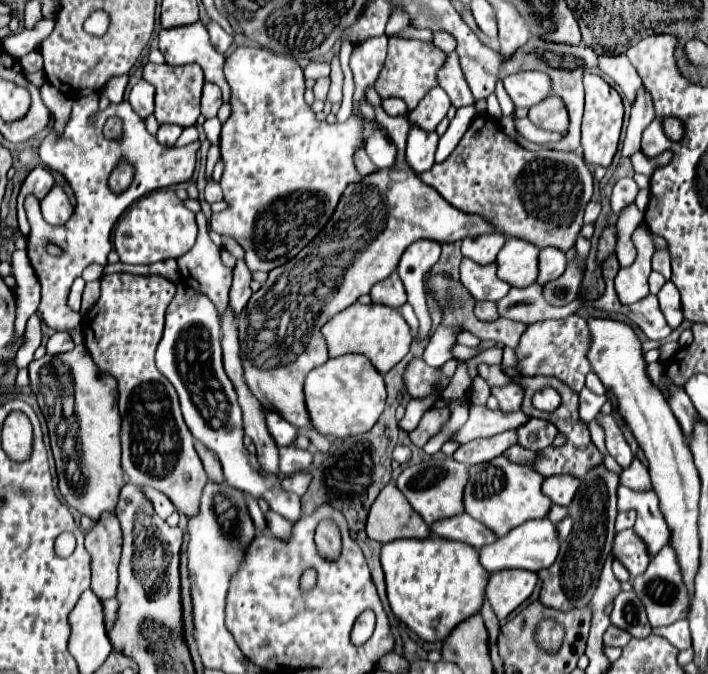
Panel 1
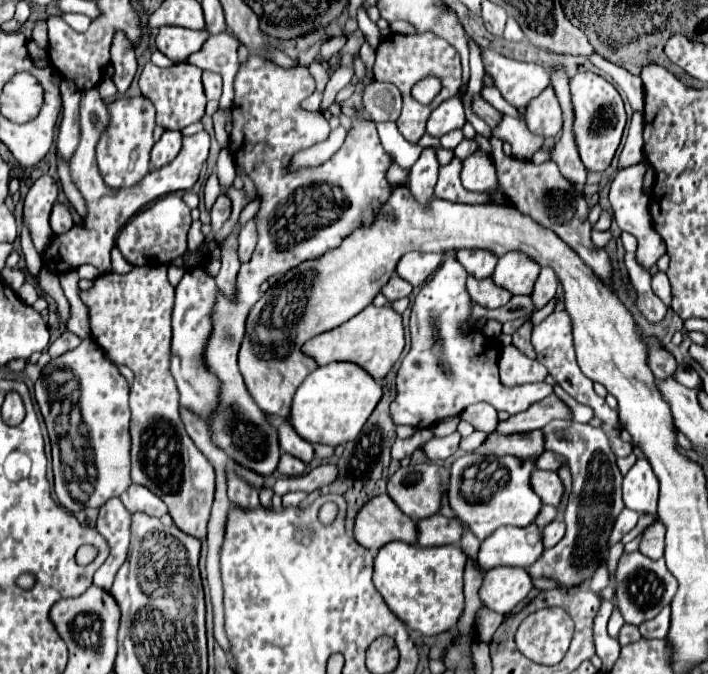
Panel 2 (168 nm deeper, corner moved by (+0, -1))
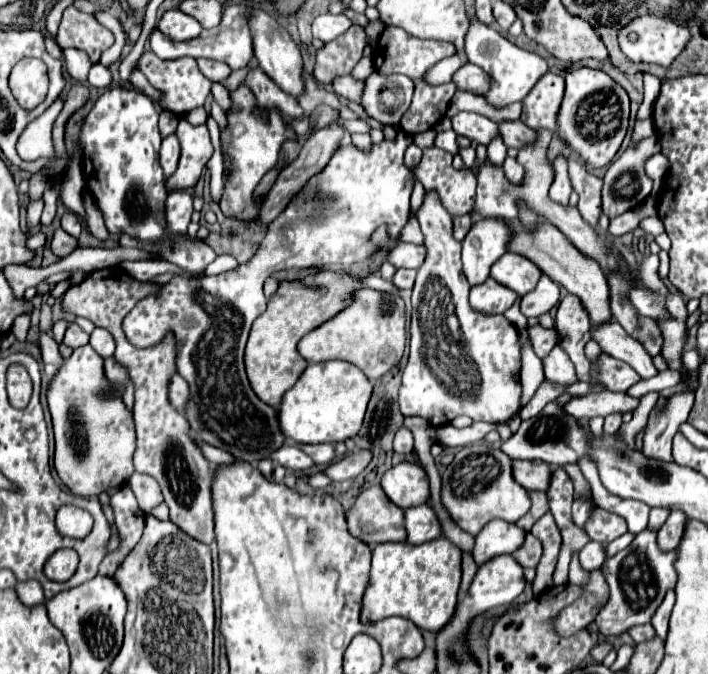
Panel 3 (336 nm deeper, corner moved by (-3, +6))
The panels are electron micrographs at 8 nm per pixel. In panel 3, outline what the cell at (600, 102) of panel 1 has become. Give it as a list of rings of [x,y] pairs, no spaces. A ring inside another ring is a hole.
[[[576,68],[566,74],[566,92],[558,110],[558,136],[574,152],[578,152],[588,166],[602,168],[612,162],[626,136],[628,112],[630,100],[626,90],[606,72]]]

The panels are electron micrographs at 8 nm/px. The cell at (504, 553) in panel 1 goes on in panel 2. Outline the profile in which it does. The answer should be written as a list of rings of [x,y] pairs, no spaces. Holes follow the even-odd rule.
[[[531,523],[527,527],[499,527],[491,537],[487,537],[481,543],[479,565],[485,571],[489,571],[493,567],[503,567],[503,565],[527,569],[543,555],[543,551],[545,551],[545,547],[543,547],[543,531],[535,523]]]

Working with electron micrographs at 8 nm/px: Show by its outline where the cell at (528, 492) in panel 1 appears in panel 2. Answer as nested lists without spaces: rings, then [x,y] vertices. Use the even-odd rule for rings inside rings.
[[[465,453],[451,465],[449,505],[481,541],[501,525],[531,525],[543,507],[537,493],[531,489],[533,469],[535,463],[531,459],[511,455],[479,457],[475,453]]]

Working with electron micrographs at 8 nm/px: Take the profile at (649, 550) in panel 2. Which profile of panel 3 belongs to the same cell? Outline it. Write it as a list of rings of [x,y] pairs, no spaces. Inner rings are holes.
[[[672,510],[670,518],[664,522],[664,526],[658,532],[658,544],[662,546],[662,550],[676,550],[680,546],[686,524],[688,524],[686,512]]]

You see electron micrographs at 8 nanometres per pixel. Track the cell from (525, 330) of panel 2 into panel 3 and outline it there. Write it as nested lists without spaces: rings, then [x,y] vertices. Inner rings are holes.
[[[532,326],[530,330],[528,330],[528,334],[530,334],[530,340],[532,340],[532,348],[534,348],[534,352],[540,356],[540,358],[546,358],[548,354],[550,354],[550,350],[556,346],[556,342],[558,342],[558,332],[556,332],[556,328],[552,328],[552,330],[546,330],[546,328],[542,328],[542,326]]]

